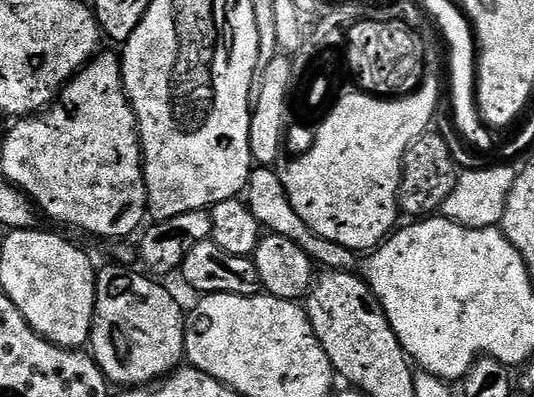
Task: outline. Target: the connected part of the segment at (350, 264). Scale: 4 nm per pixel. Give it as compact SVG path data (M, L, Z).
M254 168L253 172L249 174L249 184L245 186L243 200L249 206L251 215L255 215L255 219L261 224L262 230L295 243L318 266L325 265L321 267L326 270L353 271L358 268L356 266L358 254L354 250L344 249L339 243L331 243L331 239L316 237L307 227L307 223L303 223L303 219L299 219L299 215L295 215L295 207L291 207L291 203L287 199L285 188L281 182L281 174L276 168Z

